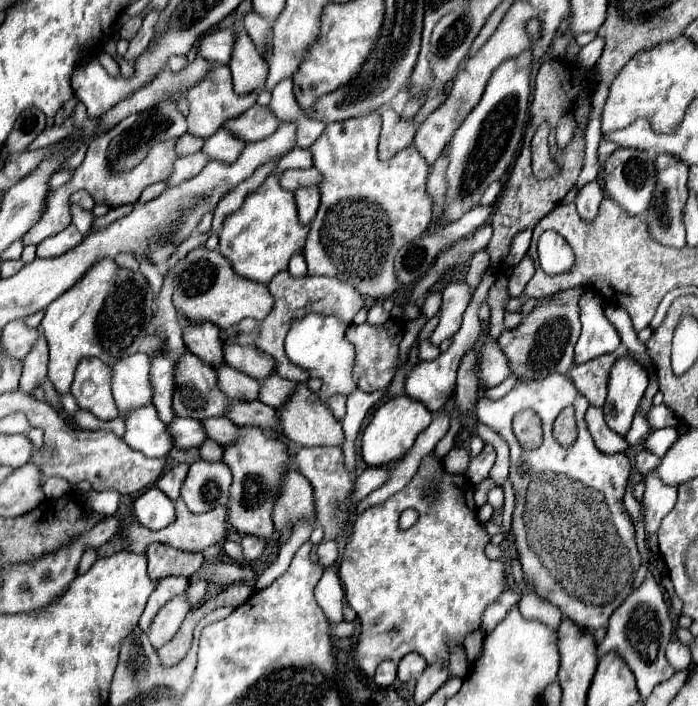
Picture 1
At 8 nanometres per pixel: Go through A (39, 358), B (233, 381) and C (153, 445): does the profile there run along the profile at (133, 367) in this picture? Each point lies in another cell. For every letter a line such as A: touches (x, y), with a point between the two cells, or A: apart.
A: apart
B: apart
C: touches (136, 408)

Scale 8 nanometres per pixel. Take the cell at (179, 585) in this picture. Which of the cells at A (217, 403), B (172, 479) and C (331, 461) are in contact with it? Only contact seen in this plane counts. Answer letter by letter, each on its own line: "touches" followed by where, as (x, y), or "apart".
A: apart
B: apart
C: apart

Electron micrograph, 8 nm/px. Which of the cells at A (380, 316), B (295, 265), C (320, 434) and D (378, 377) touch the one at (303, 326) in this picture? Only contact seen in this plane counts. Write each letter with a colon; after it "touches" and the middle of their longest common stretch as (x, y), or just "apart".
A: apart
B: apart
C: touches (321, 399)
D: touches (355, 355)

